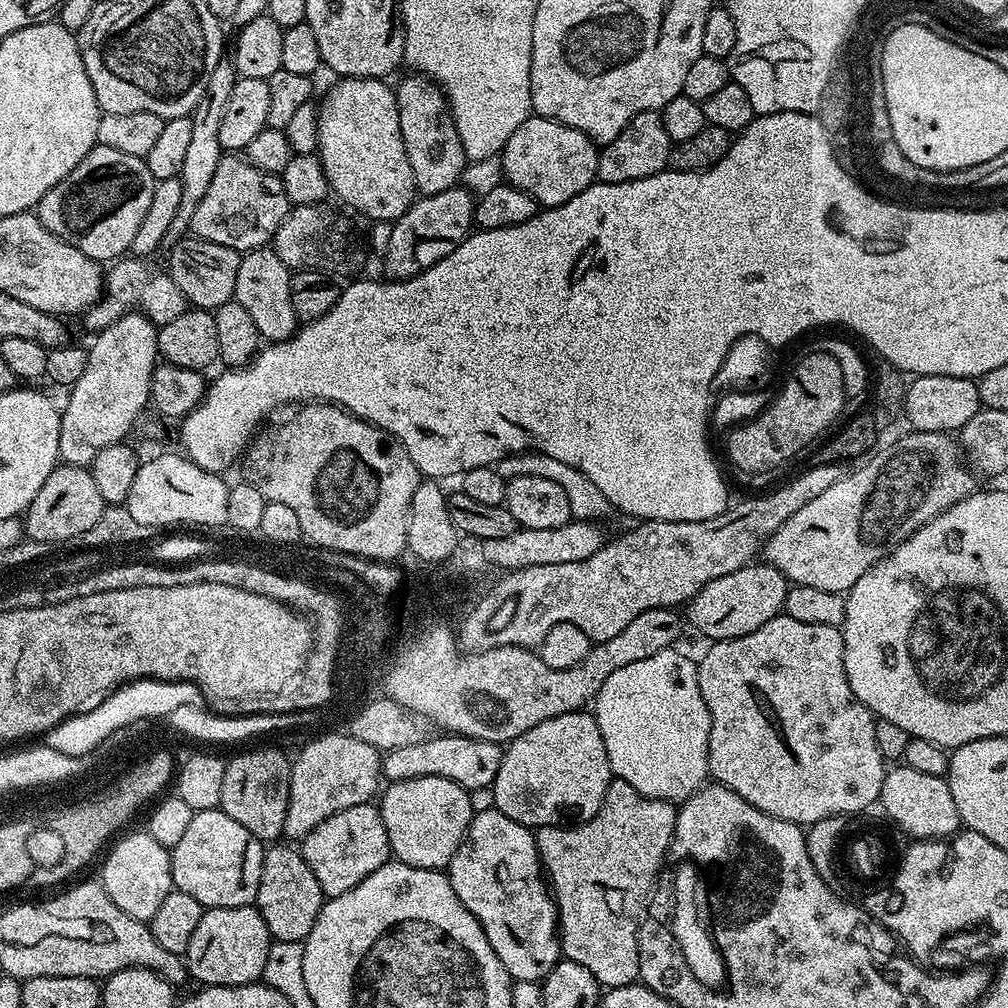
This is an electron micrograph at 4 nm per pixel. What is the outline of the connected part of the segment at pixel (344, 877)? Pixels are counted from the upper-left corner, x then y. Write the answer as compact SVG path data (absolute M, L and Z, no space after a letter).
M372 802L342 808L333 816L326 816L298 844L298 851L306 866L310 866L310 874L318 878L318 886L328 898L354 890L362 878L374 874L378 866L389 863L391 850L379 807Z

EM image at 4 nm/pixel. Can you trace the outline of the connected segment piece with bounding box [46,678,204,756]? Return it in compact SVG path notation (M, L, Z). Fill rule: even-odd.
M145 678L125 683L112 692L94 710L79 712L77 716L68 716L58 722L46 733L46 744L52 750L72 756L86 756L95 753L102 741L120 728L131 724L148 722L151 716L167 718L178 706L201 706L204 704L203 694L195 684L187 682L169 682Z

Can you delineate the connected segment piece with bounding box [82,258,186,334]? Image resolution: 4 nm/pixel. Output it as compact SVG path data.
M121 258L107 269L104 277L104 291L99 299L87 312L83 313L82 320L92 334L102 331L118 318L133 310L143 312L153 324L163 326L174 322L178 314L186 311L186 301L182 290L168 275L167 271L151 268L149 261L144 258Z

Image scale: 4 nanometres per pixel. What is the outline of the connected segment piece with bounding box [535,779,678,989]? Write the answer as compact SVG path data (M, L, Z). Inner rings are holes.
M613 779L606 790L606 798L602 798L602 806L598 810L598 814L594 814L594 818L590 818L585 824L573 824L571 826L552 824L548 828L535 829L536 849L540 855L540 863L546 873L552 898L556 902L558 935L563 959L578 962L578 966L586 966L586 970L590 970L590 974L594 974L596 981L605 989L630 986L640 979L640 959L638 958L638 938L642 935L640 919L644 916L644 907L648 904L648 895L651 894L652 887L656 884L656 875L659 874L660 867L663 865L665 867L668 848L672 842L672 834L676 825L677 811L677 805L673 801L646 798L642 794L638 794L638 790L634 790L634 786L630 786L630 782Z

